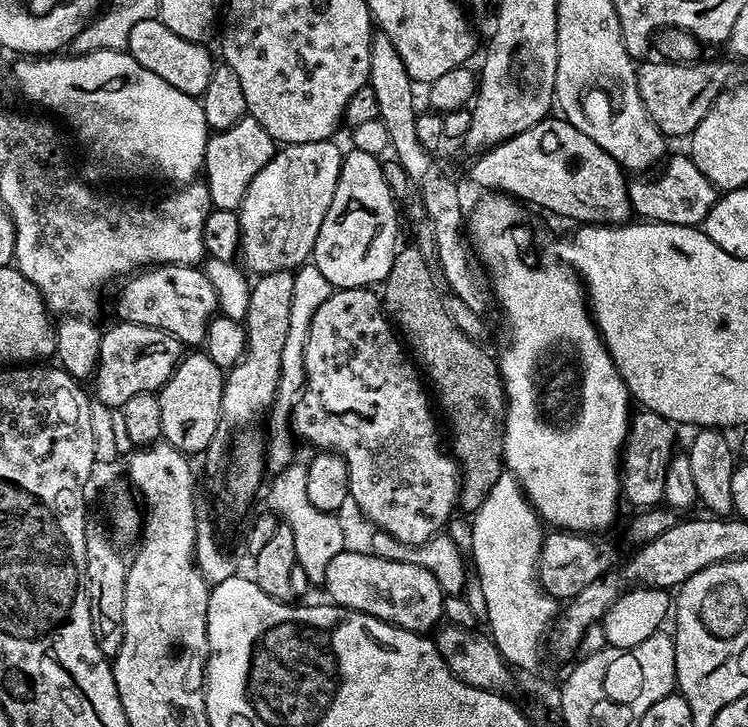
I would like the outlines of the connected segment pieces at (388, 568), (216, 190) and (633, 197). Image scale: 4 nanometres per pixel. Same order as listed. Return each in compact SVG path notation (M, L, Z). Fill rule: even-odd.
M368 550L334 554L330 566L326 566L322 587L328 591L327 599L339 608L373 616L407 632L431 633L444 620L445 592L430 570L410 562L391 561Z
M250 115L242 117L228 130L212 132L206 142L202 180L210 190L213 208L236 212L242 198L246 198L246 190L250 190L250 182L254 182L262 166L266 166L266 162L270 162L277 151L277 140L266 134L266 130L262 130L262 122Z
M691 155L671 156L663 161L652 181L644 180L648 178L636 178L629 183L628 197L632 211L637 217L647 218L658 224L677 224L687 228L703 225L706 214L710 214L717 202L718 190L712 185L710 178L706 178L706 174L702 174L702 170L694 166Z

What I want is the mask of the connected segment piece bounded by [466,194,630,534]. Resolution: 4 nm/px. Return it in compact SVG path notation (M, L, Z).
M484 194L480 201L473 206L472 212L466 216L466 236L470 241L471 251L475 259L482 265L490 281L490 289L495 303L500 304L504 311L504 324L508 327L508 348L498 352L498 365L500 378L504 382L504 399L506 411L504 413L504 467L515 480L520 481L520 489L524 491L524 497L532 504L532 509L540 517L545 525L565 532L578 532L581 534L600 534L603 528L608 528L615 522L616 516L612 511L616 503L621 503L622 492L617 485L622 480L622 449L624 441L628 439L628 426L630 423L630 397L628 387L624 385L624 379L618 374L618 370L612 361L612 355L608 353L608 347L600 337L600 329L596 327L595 320L589 305L586 303L586 292L582 287L582 281L575 269L567 263L559 264L554 257L548 256L548 232L531 216L529 209L521 201L503 194Z

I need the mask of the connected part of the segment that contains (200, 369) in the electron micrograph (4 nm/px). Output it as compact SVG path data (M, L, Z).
M192 350L181 359L172 377L165 382L160 398L160 435L163 443L185 454L207 453L210 442L220 425L220 407L224 393L225 369L209 358L207 351Z

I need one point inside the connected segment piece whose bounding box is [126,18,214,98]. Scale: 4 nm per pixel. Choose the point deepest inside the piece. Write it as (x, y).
(186, 65)

